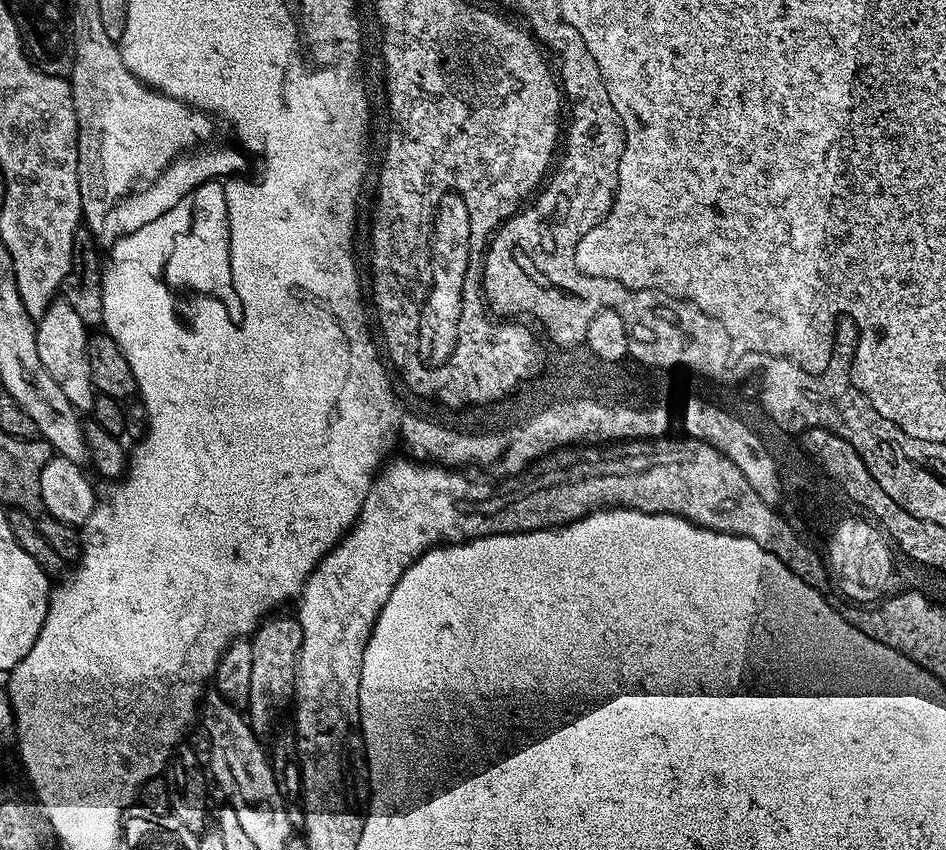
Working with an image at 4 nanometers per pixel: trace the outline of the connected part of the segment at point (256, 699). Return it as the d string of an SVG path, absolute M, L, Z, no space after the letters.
M273 614L252 633L254 667L250 673L250 698L246 705L246 716L257 734L268 732L272 728L272 719L291 705L296 686L296 655L302 638L302 626L295 615L280 616Z

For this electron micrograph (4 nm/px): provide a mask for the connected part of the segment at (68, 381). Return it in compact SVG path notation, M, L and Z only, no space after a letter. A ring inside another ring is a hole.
M57 298L46 309L44 315L36 323L36 341L38 342L38 358L42 358L42 366L54 378L62 389L62 394L70 399L77 411L91 411L96 391L90 378L88 358L89 325L78 318L74 306L67 304L63 298Z

